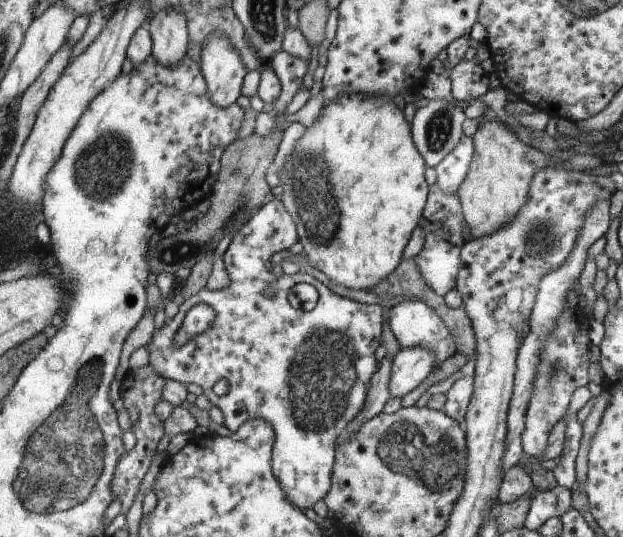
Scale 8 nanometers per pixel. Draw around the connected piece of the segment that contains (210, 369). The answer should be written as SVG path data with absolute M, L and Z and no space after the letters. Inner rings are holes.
M270 198L267 203L265 203L265 205L239 231L237 231L237 233L235 233L233 240L223 256L230 279L229 287L227 289L214 292L209 291L208 289L201 290L194 296L191 296L188 300L179 302L179 311L171 319L167 319L161 328L156 329L152 342L146 347L146 349L149 353L149 365L153 365L155 371L158 372L159 375L162 375L166 380L177 380L185 385L194 383L201 386L203 393L207 394L214 405L222 410L225 419L223 424L227 428L235 429L242 426L245 422L246 416L250 415L255 415L255 417L267 420L271 423L276 435L273 453L274 474L283 489L286 491L288 498L304 510L311 508L311 506L315 505L317 501L325 499L327 492L331 489L339 439L346 427L358 417L359 413L361 413L362 409L368 402L373 377L378 373L381 362L377 361L377 355L375 355L375 353L377 353L379 345L383 343L383 339L381 339L381 337L383 337L383 306L375 303L359 303L359 301L354 301L353 299L337 295L337 293L331 291L325 283L321 283L319 279L315 279L302 269L297 273L289 275L289 279L285 279L285 277L277 277L277 275L267 267L267 263L269 263L269 259L271 259L277 251L287 249L287 247L291 247L291 245L295 245L297 241L300 241L300 235L297 235L297 230L298 225L295 223L294 217L290 214L290 211L287 211L283 201ZM301 282L312 285L319 295L315 307L310 311L295 309L295 307L289 303L289 293L291 293L291 289L293 289L297 283ZM269 286L273 287L274 294L271 297L265 297L265 295L263 295L263 291L265 291ZM199 304L207 304L215 309L216 318L214 319L214 325L208 330L205 330L202 334L192 337L192 340L187 341L187 343L179 345L176 342L178 331L182 329L183 322L186 321L186 315L190 313L191 309ZM221 379L227 380L229 389L226 394L219 396L213 393L213 385L215 385L217 381L221 381Z

